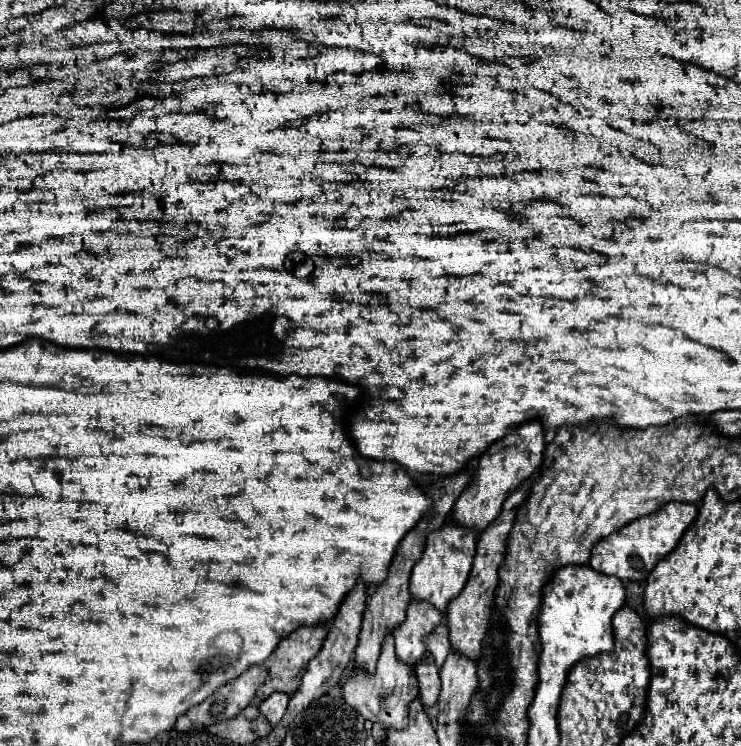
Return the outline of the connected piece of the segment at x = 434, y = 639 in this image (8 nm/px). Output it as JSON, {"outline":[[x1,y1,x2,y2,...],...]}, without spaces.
{"outline":[[440,623,432,633,428,633,428,637,424,637,426,649,432,653,432,657,436,659,436,665,442,667,446,655,450,653,450,641,448,641,448,627,444,623]]}

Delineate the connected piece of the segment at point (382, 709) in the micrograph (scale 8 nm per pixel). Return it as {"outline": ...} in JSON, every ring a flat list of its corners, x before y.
{"outline":[[390,633,384,639,376,671,368,675,366,669,352,667,352,673,342,685,342,697,364,719,370,719,372,723,382,723,386,729,404,729,408,725,408,705,418,697,418,681,414,677,414,669,404,665,404,661,396,657,394,637]]}

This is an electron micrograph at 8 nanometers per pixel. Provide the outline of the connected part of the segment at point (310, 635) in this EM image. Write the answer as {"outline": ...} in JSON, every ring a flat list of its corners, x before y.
{"outline":[[324,623,314,625,314,627,302,625,300,629,296,629,296,631,290,633,288,637,284,637,284,639,280,641,280,645,274,649,274,653,272,653,272,655,268,657,268,661,266,661,268,671,270,671,270,677,268,677,266,683,260,687,256,699,262,701,262,699,266,699,270,693,274,693,274,691,282,691,282,693,292,695,292,693,300,687,300,679,302,679,302,673,304,673,308,661,320,651,320,647,322,647,322,643,324,643,324,637,326,637,326,631,328,631,328,627,326,627]]}

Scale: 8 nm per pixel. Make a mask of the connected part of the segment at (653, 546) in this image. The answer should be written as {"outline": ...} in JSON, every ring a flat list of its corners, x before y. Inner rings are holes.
{"outline":[[680,501,668,503,660,507,656,513,640,517,622,527,620,531,608,535,606,539,598,541,592,547,588,565,604,575,614,575,618,579,628,579,628,581,640,581,654,569,656,561,666,557,678,545,682,533,688,529,694,517,696,517,696,505]]}

